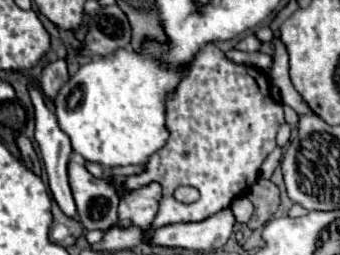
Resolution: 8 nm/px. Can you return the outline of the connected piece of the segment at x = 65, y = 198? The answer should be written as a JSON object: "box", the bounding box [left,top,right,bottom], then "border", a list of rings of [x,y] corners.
{"box":[30,88,78,220],"border":[[[32,88],[30,96],[32,96],[34,108],[36,108],[36,142],[38,142],[40,152],[42,152],[42,160],[44,160],[44,168],[46,168],[46,174],[48,174],[48,184],[50,184],[52,196],[54,196],[54,200],[58,202],[60,210],[62,210],[66,216],[78,220],[78,212],[76,212],[76,204],[74,204],[74,198],[72,198],[72,190],[70,190],[70,186],[68,186],[68,172],[66,172],[68,160],[70,160],[70,156],[72,156],[70,138],[68,138],[68,136],[62,132],[62,128],[58,126],[56,116],[46,108],[44,98],[42,98],[42,94],[38,92],[38,88]]]}

